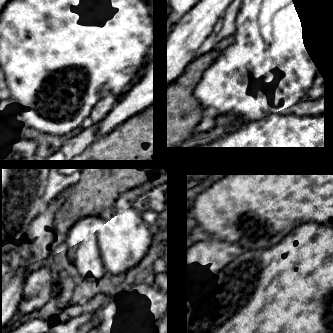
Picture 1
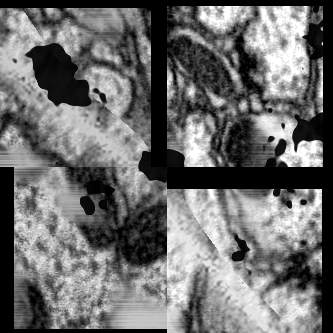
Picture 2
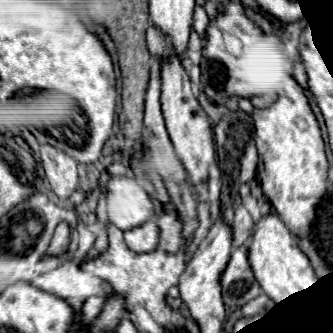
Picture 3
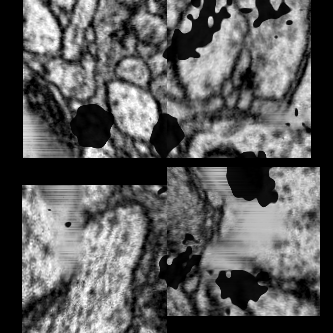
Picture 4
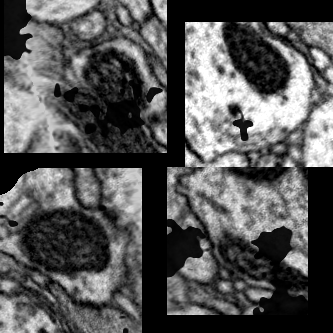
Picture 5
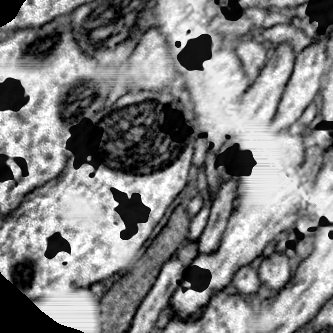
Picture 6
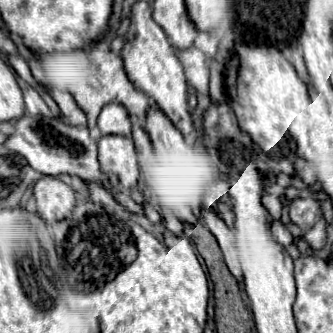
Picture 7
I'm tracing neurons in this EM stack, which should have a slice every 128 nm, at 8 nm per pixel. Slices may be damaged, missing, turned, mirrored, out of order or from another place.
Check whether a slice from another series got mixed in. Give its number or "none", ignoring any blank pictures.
none

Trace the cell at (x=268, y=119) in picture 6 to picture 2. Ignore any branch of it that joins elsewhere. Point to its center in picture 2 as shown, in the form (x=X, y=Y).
(x=203, y=196)

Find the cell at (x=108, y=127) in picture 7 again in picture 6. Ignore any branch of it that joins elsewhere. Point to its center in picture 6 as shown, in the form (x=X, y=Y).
(x=253, y=55)

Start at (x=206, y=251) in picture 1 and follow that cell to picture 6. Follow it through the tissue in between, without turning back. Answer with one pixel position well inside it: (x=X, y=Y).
(x=151, y=69)

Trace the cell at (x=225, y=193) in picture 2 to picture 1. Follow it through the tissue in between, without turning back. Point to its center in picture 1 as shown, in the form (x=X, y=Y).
(x=106, y=99)

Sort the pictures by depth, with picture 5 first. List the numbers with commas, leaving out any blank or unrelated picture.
5, 4, 1, 2, 3, 7, 6

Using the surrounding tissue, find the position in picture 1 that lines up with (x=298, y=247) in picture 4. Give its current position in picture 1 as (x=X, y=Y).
(x=124, y=6)

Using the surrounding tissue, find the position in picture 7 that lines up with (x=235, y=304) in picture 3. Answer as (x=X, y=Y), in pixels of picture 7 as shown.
(x=153, y=1)

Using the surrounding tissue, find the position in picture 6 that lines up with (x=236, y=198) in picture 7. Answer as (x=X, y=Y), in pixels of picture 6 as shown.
(x=245, y=211)

